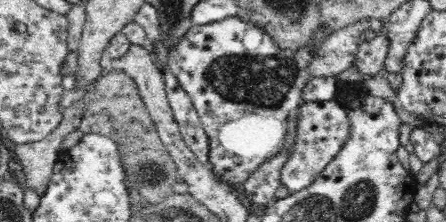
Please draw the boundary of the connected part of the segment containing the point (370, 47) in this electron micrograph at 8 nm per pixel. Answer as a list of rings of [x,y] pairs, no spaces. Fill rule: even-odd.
[[[382,20],[384,27],[377,33],[375,38],[369,41],[362,41],[358,47],[353,66],[364,76],[376,76],[382,68],[385,68],[385,58],[389,49],[387,37],[388,20]]]

